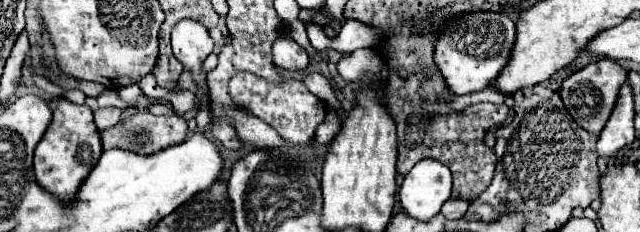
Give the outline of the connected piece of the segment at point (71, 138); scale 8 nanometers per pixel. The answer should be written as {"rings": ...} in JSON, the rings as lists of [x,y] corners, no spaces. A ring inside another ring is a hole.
{"rings":[[[55,98],[49,102],[49,108],[53,108],[53,120],[35,148],[33,174],[43,190],[47,190],[57,200],[69,204],[75,200],[81,184],[95,168],[103,152],[101,136],[93,124],[93,112],[89,106],[73,104],[67,98]]]}

